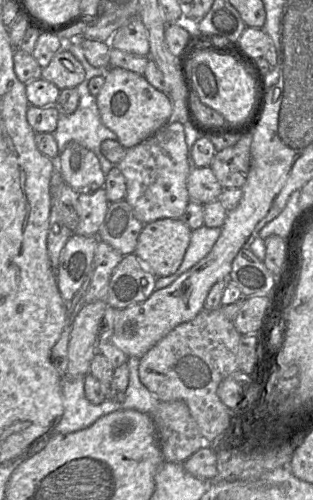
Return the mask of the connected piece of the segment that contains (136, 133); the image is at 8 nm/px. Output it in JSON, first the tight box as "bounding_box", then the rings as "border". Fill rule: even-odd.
{"bounding_box":[96,67,174,149],"border":[[[109,67],[96,100],[102,123],[117,135],[117,140],[126,149],[145,141],[174,119],[168,94],[154,88],[144,75],[119,67]]]}

